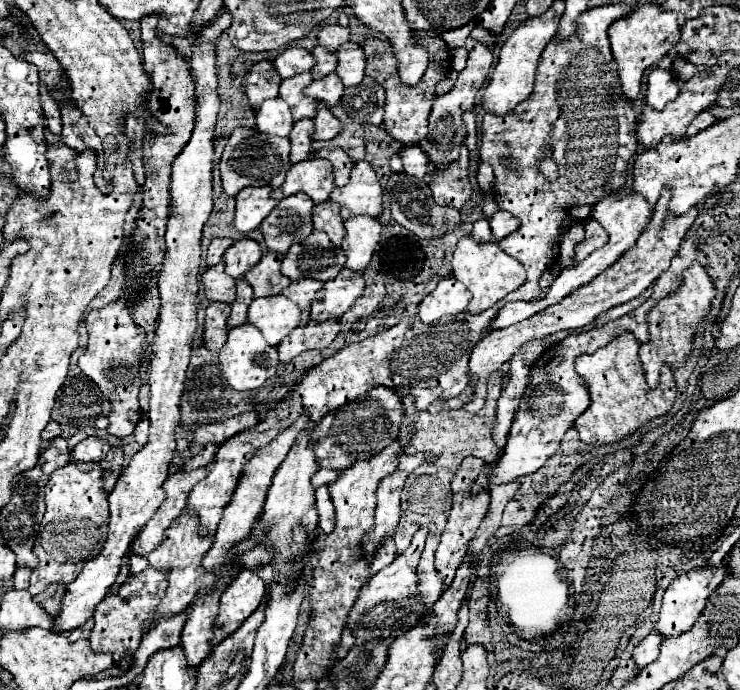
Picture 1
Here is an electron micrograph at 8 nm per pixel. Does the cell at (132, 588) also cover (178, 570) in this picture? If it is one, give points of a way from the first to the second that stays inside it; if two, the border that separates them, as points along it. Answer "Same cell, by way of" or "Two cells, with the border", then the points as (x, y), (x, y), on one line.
Two cells, with the border (150, 564), (157, 569), (169, 570), (168, 587), (165, 596), (161, 599), (158, 606), (154, 624)

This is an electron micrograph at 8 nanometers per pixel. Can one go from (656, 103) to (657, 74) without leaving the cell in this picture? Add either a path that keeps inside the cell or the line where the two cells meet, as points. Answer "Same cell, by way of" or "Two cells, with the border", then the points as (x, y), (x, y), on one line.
Same cell, by way of (655, 89)

